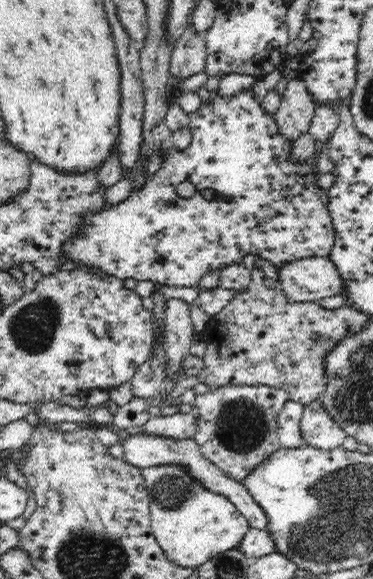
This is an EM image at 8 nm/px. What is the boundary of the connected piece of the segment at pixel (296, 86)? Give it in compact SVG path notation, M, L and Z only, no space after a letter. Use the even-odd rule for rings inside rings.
M298 77L290 80L281 96L280 107L273 115L280 134L293 142L308 132L317 105L304 80Z

